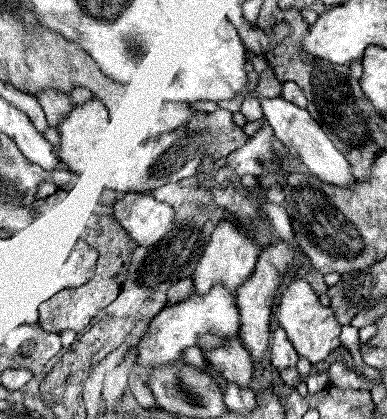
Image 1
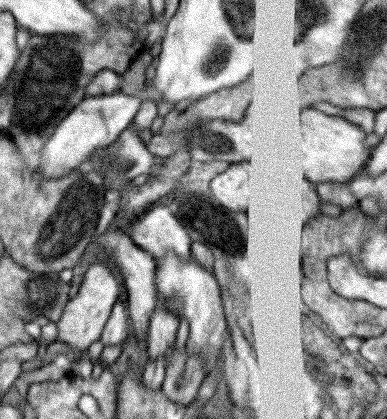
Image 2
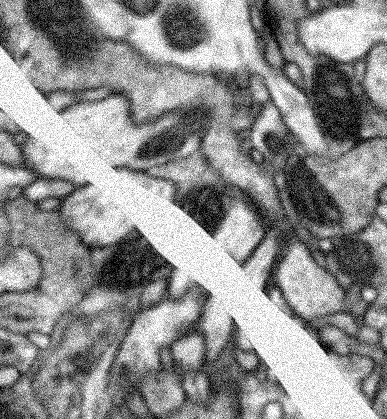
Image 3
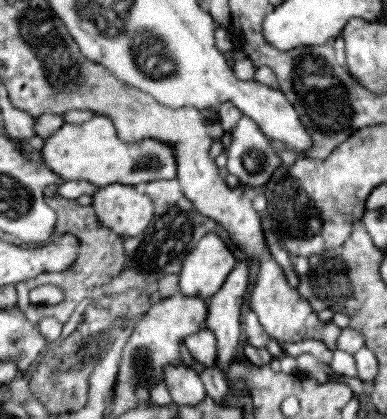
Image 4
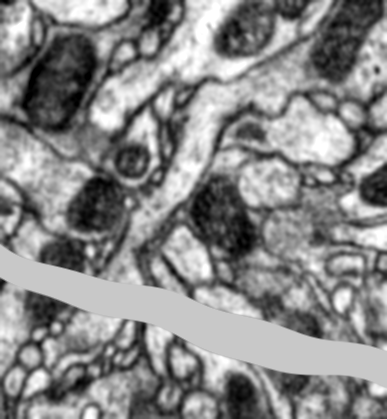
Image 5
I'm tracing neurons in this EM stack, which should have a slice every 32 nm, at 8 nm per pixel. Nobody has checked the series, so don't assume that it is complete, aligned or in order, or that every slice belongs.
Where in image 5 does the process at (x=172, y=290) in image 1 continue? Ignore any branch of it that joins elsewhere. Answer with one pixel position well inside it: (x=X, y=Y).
(x=225, y=273)

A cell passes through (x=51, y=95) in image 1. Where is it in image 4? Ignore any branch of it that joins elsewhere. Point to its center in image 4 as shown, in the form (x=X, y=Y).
(x=47, y=124)

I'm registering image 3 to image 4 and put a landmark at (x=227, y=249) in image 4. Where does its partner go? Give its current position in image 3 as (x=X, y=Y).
(x=255, y=222)

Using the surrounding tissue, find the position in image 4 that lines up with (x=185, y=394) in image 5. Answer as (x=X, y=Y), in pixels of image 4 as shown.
(x=199, y=379)

